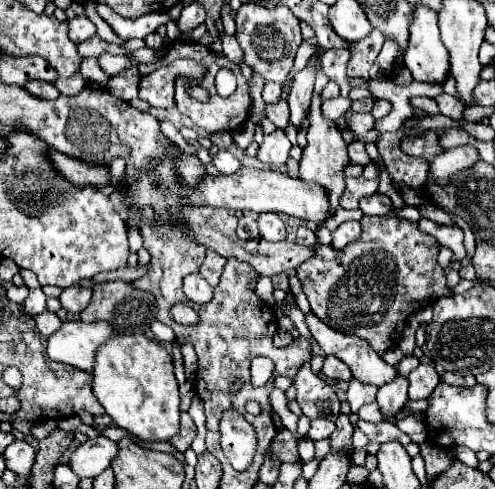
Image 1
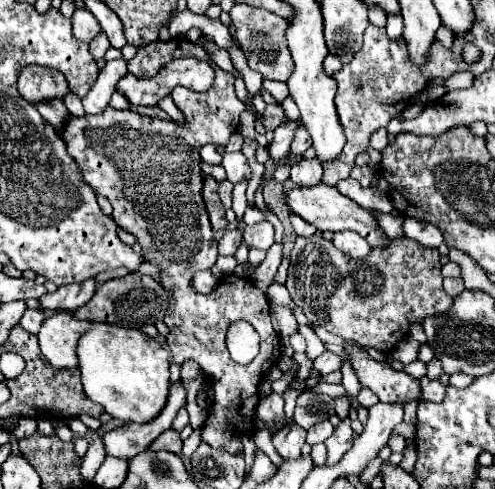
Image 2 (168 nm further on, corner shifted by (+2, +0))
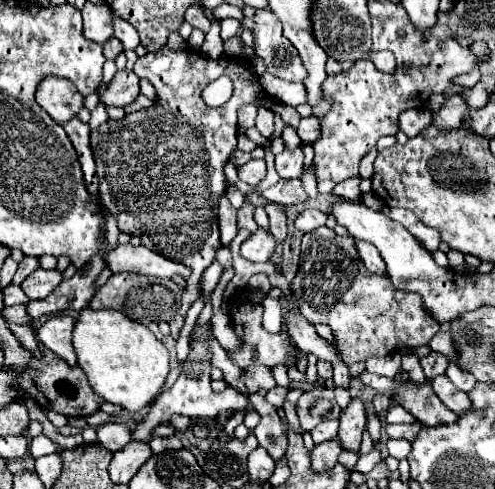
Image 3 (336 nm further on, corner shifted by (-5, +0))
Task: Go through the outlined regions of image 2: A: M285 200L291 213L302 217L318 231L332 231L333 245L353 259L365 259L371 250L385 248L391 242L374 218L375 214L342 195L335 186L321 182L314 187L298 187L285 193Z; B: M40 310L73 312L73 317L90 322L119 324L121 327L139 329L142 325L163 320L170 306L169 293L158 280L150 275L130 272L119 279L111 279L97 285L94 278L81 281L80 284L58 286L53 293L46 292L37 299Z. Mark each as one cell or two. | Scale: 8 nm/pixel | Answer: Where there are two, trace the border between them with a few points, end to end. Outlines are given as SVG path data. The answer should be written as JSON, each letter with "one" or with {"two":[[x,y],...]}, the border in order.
{"A":{"two":[[334,234],[337,231],[349,229],[357,232],[369,244],[371,249]]},"B":{"two":[[97,285],[92,296],[73,312]]}}

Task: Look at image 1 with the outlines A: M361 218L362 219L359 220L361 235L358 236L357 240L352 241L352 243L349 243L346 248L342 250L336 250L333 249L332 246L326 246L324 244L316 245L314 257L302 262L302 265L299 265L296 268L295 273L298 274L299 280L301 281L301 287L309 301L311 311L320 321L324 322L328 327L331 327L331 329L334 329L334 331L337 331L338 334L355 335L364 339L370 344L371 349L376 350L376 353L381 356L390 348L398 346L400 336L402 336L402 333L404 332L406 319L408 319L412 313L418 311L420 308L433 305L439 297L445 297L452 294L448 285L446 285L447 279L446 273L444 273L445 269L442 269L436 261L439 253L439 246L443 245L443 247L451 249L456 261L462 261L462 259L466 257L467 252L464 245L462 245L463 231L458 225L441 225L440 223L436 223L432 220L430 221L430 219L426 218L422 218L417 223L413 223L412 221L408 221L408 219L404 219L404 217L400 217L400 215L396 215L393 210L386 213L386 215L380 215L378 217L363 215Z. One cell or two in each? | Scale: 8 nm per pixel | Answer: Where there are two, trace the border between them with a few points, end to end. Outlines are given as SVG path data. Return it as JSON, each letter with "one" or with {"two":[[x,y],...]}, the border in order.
{"A":{"two":[[417,222],[417,226],[423,232],[430,234],[439,245]]}}

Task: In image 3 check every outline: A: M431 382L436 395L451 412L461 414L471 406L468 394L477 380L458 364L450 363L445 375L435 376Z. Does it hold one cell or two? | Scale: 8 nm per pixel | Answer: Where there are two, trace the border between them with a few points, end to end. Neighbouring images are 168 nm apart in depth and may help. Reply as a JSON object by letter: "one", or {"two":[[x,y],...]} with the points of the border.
{"A":{"two":[[444,375],[456,386],[467,394]]}}

